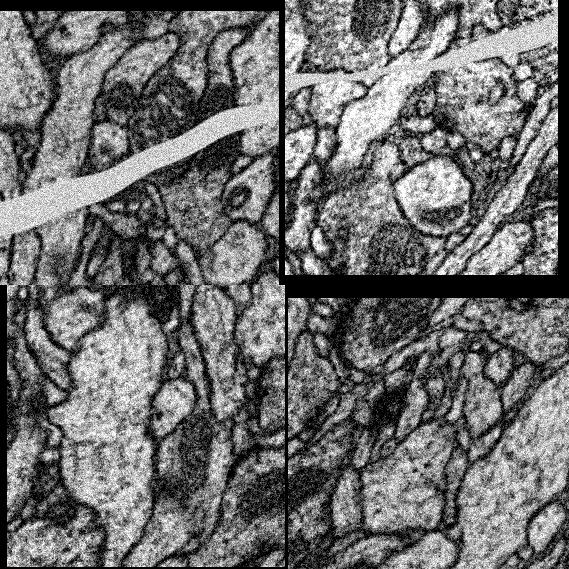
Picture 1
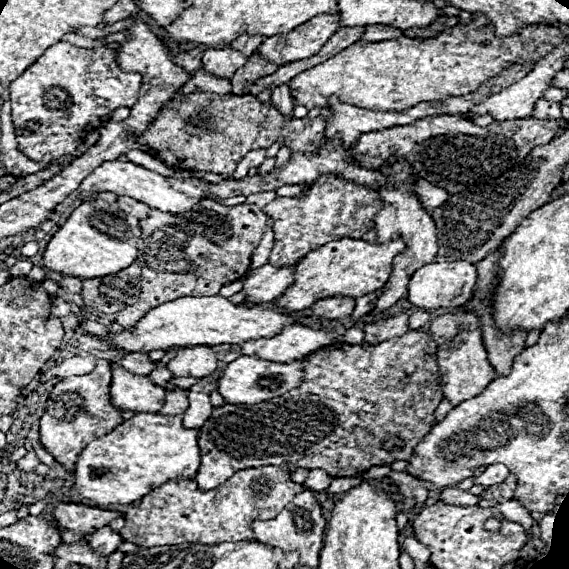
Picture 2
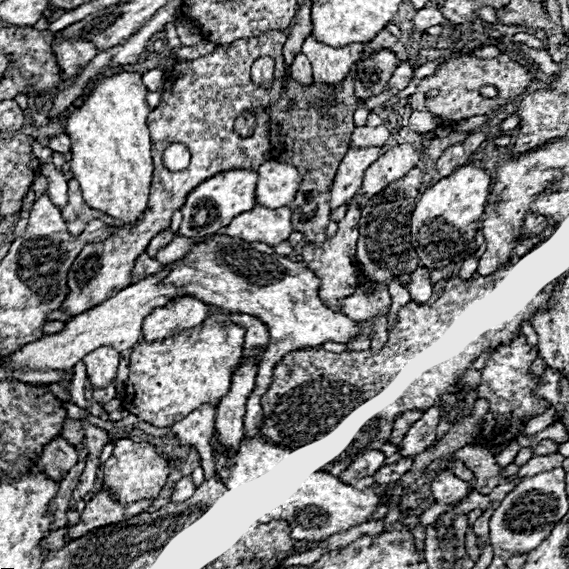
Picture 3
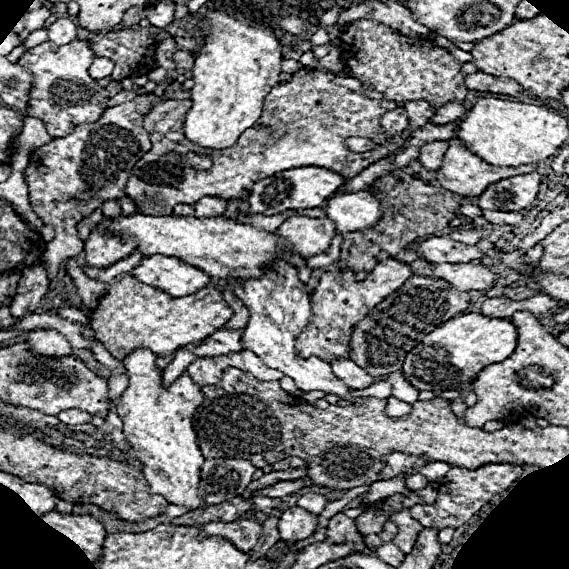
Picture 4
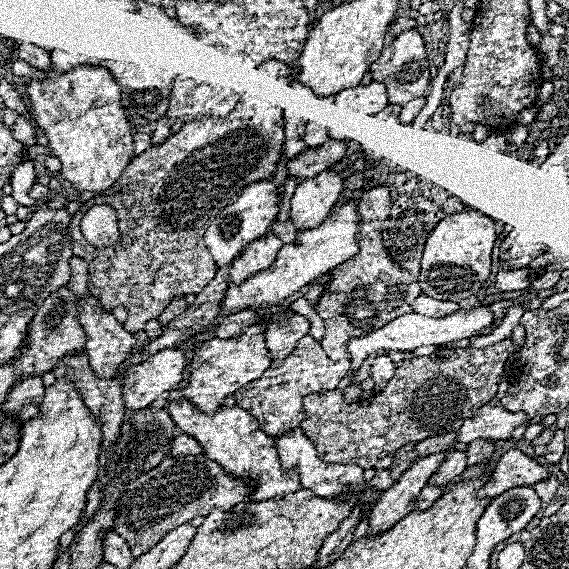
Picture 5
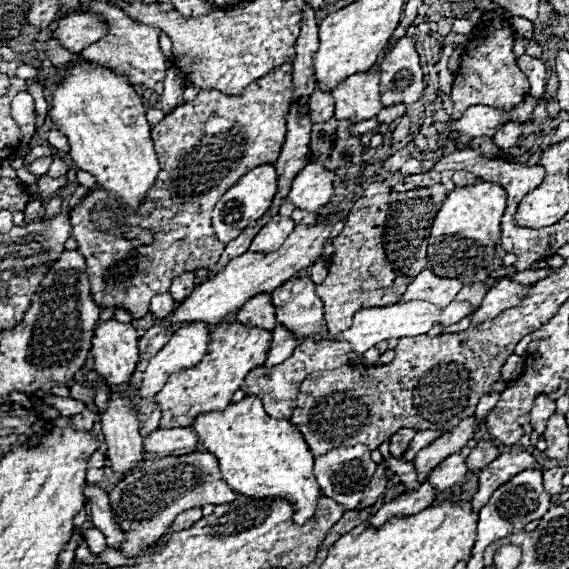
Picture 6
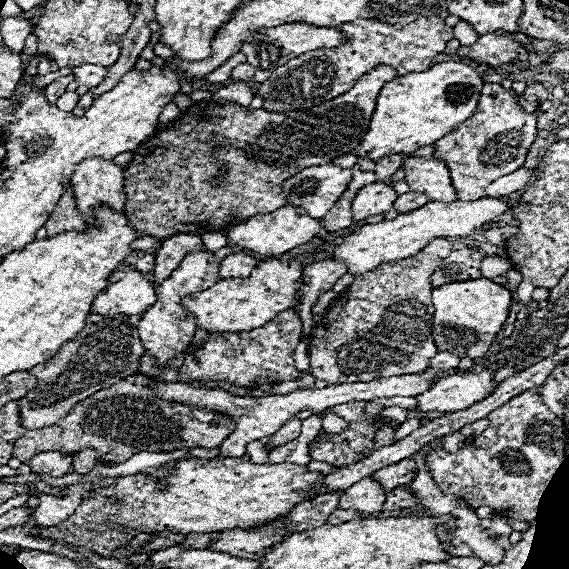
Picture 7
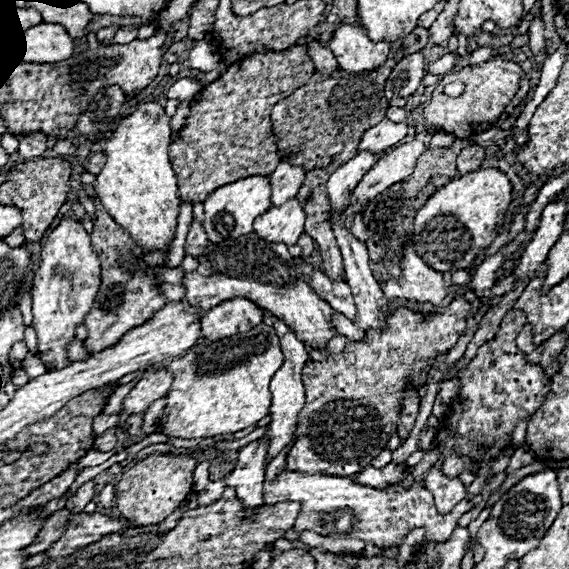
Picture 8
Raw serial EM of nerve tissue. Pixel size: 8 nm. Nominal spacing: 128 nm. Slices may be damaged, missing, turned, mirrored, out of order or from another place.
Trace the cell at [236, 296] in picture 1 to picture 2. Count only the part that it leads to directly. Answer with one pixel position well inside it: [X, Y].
[339, 306]

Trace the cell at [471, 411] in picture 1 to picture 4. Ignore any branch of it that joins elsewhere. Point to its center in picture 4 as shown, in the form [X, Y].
[296, 524]

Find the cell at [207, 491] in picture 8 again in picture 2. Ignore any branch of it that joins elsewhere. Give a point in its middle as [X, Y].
[518, 99]

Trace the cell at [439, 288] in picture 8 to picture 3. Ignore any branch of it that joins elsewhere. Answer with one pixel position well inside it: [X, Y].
[421, 289]

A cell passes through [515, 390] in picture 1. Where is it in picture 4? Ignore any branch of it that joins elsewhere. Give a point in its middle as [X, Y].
[341, 529]

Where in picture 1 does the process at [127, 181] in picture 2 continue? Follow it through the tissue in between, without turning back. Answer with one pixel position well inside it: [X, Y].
[511, 242]

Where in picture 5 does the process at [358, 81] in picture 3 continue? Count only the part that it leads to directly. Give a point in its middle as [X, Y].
[403, 67]

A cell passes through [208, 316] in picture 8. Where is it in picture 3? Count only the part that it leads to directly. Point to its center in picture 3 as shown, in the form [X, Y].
[185, 313]

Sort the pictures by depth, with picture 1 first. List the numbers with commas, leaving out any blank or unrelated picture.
1, 7, 2, 5, 6, 4, 3, 8

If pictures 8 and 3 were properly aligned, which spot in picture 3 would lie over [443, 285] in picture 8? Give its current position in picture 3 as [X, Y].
[436, 280]

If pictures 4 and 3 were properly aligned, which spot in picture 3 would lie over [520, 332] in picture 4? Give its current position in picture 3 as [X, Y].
[484, 169]

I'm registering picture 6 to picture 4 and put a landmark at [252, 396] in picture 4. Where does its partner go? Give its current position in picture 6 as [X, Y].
[327, 387]

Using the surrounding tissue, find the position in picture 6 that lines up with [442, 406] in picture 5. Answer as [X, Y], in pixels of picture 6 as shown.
[447, 394]

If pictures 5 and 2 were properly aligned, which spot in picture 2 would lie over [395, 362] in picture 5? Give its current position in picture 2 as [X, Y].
[215, 185]

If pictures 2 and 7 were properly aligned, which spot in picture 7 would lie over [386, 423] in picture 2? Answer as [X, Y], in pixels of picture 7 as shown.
[176, 151]

